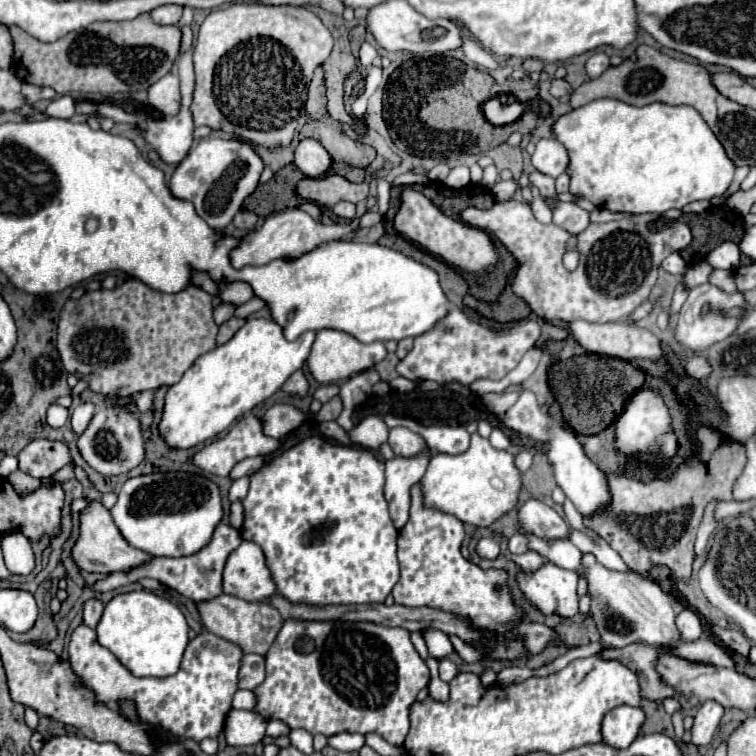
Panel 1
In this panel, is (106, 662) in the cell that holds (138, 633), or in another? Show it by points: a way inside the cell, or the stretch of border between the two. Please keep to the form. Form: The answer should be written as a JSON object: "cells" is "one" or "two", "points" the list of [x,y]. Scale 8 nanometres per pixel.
{"cells":"two","points":[[95,629],[98,643],[102,647],[109,649],[116,656],[116,659],[136,677],[169,677],[177,673],[191,637]]}

